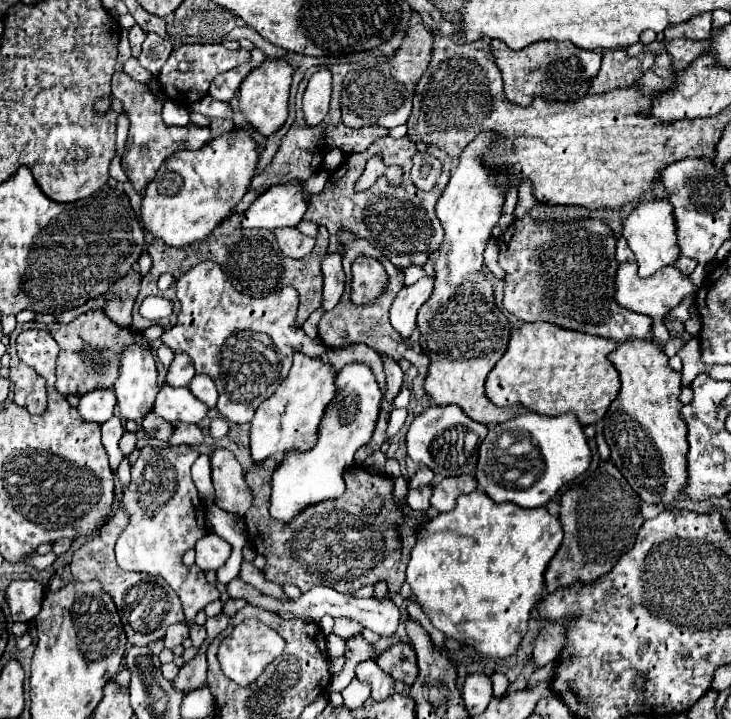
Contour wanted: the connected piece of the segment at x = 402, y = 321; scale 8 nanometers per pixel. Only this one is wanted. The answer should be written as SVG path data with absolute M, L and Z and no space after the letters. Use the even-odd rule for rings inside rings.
M422 277L414 285L402 287L390 307L390 323L406 341L410 341L416 329L416 313L420 305L430 297L432 283L432 277Z

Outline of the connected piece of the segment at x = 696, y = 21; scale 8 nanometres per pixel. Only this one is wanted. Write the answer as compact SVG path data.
M704 13L702 17L692 17L690 21L684 21L682 25L668 27L664 31L666 39L686 37L686 39L708 39L712 29L712 13Z

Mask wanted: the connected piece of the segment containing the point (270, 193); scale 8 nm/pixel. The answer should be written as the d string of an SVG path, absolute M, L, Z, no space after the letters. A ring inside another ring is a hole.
M326 171L314 173L304 185L296 181L286 185L274 185L266 193L262 193L250 209L242 215L240 225L244 229L278 229L278 227L296 227L308 205L304 203L304 191L320 193L328 179Z

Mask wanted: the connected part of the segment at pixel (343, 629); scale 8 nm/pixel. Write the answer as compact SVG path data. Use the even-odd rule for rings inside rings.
M344 617L342 619L336 619L336 625L332 627L332 633L338 635L338 637L342 637L342 639L348 639L352 635L358 635L360 631L362 631L362 627L358 627L354 619L344 619Z

